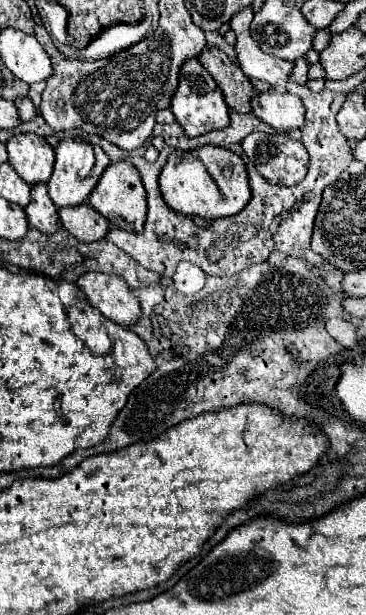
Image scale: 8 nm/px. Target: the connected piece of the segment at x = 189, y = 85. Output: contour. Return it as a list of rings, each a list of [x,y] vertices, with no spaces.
[[[188,59],[182,65],[180,85],[172,97],[172,113],[188,137],[198,137],[214,129],[224,129],[230,123],[230,111],[228,111],[228,105],[224,103],[222,91],[218,89],[210,73],[198,63],[198,59]]]

